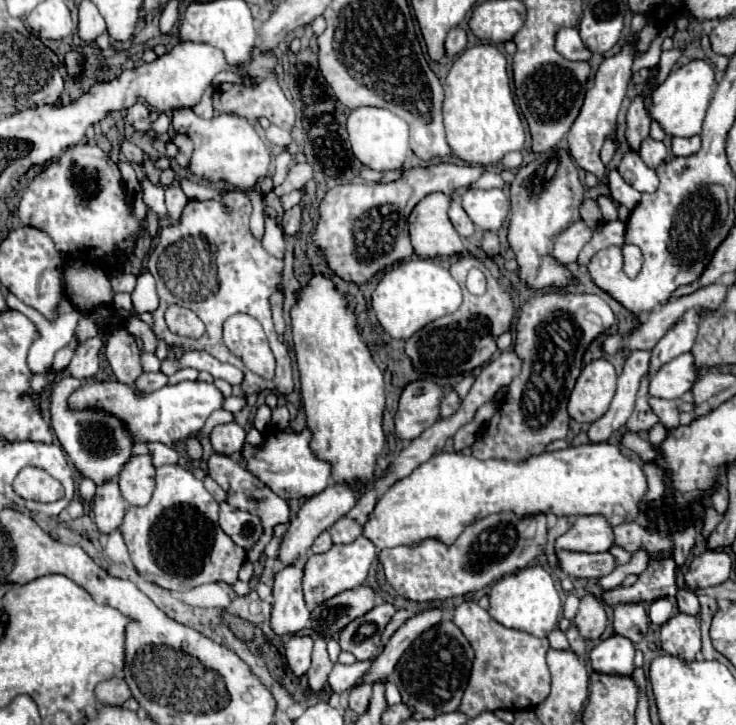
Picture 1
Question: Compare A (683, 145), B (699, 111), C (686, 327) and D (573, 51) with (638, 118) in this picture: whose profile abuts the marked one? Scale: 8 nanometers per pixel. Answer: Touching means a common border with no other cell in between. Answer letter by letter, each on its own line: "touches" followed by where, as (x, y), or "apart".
A: apart
B: touches (648, 115)
C: apart
D: apart

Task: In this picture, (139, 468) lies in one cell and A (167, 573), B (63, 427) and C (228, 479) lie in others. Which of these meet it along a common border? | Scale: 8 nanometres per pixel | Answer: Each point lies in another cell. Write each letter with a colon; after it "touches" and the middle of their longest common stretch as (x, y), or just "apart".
A: touches (151, 495)
B: touches (124, 465)
C: apart

